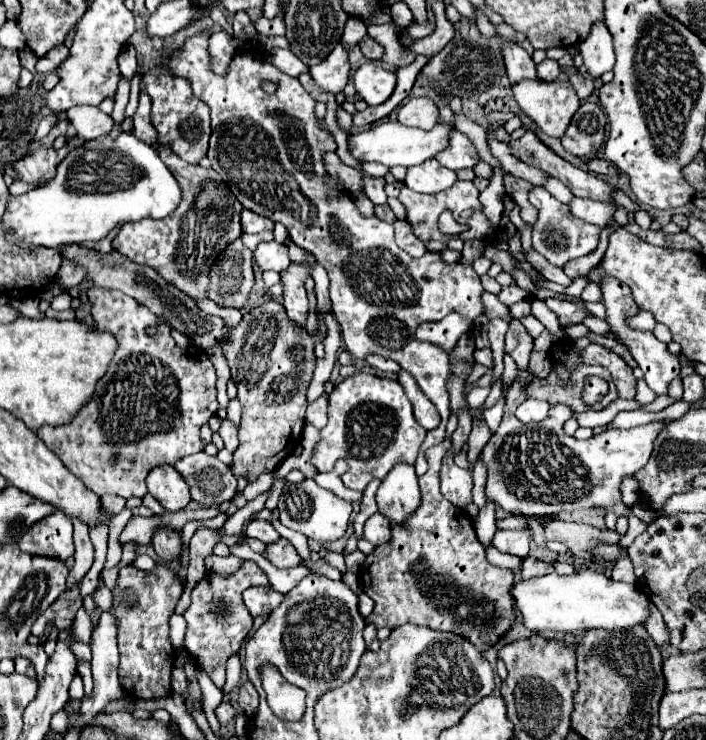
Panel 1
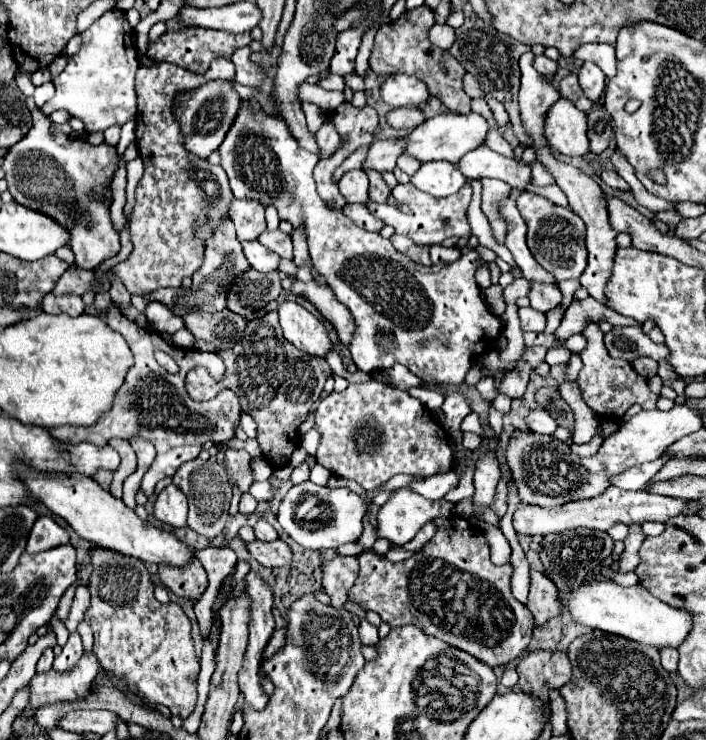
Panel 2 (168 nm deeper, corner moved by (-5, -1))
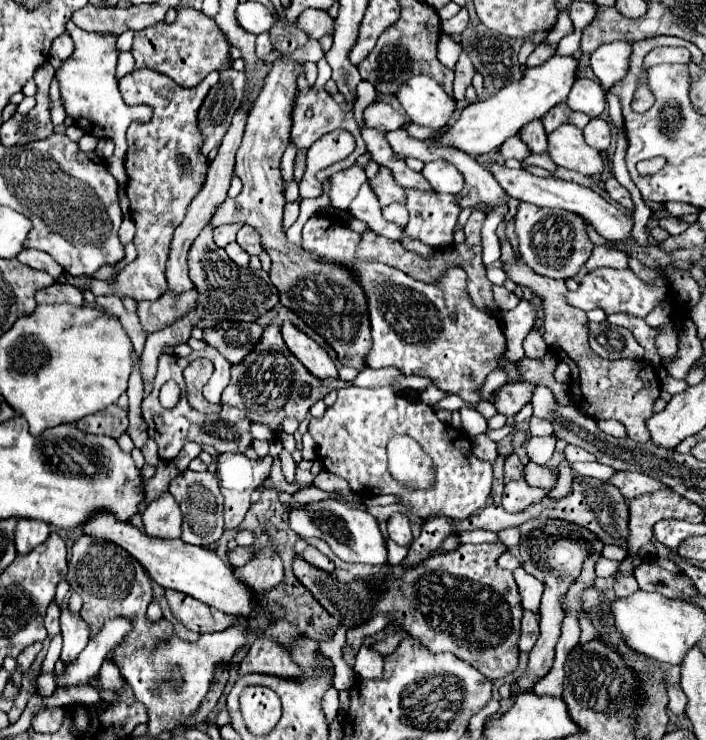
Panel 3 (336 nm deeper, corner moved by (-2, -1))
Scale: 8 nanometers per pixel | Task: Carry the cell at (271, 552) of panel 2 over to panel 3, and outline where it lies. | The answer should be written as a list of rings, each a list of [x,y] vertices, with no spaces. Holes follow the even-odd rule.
[[[236,547],[236,549],[230,549],[226,553],[228,561],[232,567],[240,567],[240,565],[246,565],[254,556],[255,550],[253,547]]]

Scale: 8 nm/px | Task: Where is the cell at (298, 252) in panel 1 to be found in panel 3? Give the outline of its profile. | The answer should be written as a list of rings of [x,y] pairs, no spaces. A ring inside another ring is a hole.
[[[244,225],[244,227],[238,231],[236,241],[238,241],[238,245],[240,245],[248,255],[260,255],[260,253],[262,253],[260,235],[258,235],[256,229],[252,229],[250,225]]]

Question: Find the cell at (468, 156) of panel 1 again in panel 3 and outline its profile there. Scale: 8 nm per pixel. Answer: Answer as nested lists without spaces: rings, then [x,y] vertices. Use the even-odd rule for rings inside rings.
[[[486,161],[486,167],[492,171],[492,175],[496,177],[496,181],[502,185],[502,189],[510,195],[516,197],[520,201],[528,201],[540,207],[554,207],[554,209],[566,209],[572,211],[580,217],[584,217],[596,231],[598,235],[602,235],[608,241],[622,241],[632,237],[632,217],[622,213],[618,207],[614,207],[612,203],[608,203],[606,199],[602,199],[598,193],[594,193],[588,187],[576,185],[576,183],[568,183],[562,179],[554,179],[554,177],[534,177],[524,169],[508,169],[506,165],[498,165],[496,161]]]

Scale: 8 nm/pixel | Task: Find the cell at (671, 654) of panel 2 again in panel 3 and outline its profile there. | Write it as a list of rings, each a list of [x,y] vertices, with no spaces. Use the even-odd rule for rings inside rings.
[[[668,685],[668,695],[670,695],[668,709],[670,709],[674,715],[678,715],[678,717],[686,715],[686,703],[688,703],[688,697],[684,695],[684,691],[678,689],[678,687]]]

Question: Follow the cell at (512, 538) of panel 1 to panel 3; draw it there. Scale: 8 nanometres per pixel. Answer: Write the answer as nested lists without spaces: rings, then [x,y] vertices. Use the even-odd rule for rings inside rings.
[[[524,479],[510,481],[502,493],[502,507],[508,513],[520,513],[520,509],[536,503],[542,499],[542,493],[538,487],[530,487]]]

